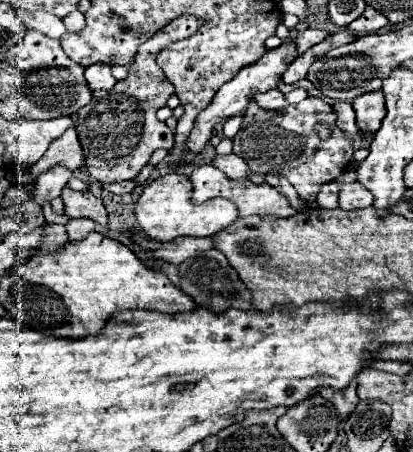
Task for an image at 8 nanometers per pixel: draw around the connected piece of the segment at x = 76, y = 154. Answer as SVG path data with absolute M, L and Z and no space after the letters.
M70 127L64 135L60 135L56 141L50 143L48 151L42 155L40 161L36 161L30 169L22 172L18 182L22 185L32 183L40 173L56 167L56 165L62 165L70 171L76 171L80 169L84 163L84 157L82 157L82 147L78 143L78 135L76 135L76 129Z

